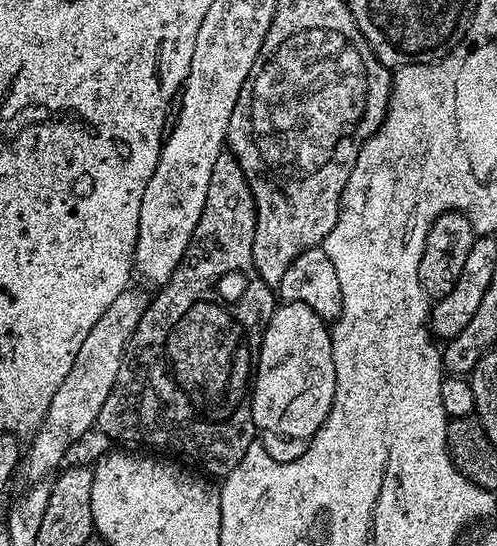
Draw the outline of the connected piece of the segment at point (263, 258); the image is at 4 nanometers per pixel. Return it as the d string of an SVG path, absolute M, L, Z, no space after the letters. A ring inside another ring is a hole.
M283 41L270 42L264 46L261 62L249 83L252 106L248 107L247 102L240 101L233 111L227 130L226 146L243 170L257 208L253 261L259 276L272 289L278 288L279 282L285 277L285 269L293 265L298 255L305 253L305 249L320 246L333 229L339 216L343 190L355 168L359 149L383 124L393 90L392 72L378 59L369 67L367 83L363 83L361 87L351 85L347 79L343 79L345 75L341 69L317 67L313 69L313 83L309 85L307 81L297 81L295 77L301 77L297 69L289 69L287 73L283 73ZM295 95L305 97L305 101L291 101ZM248 115L257 119L273 119L273 125L279 119L283 121L283 129L267 129L267 123L254 123L246 117Z

